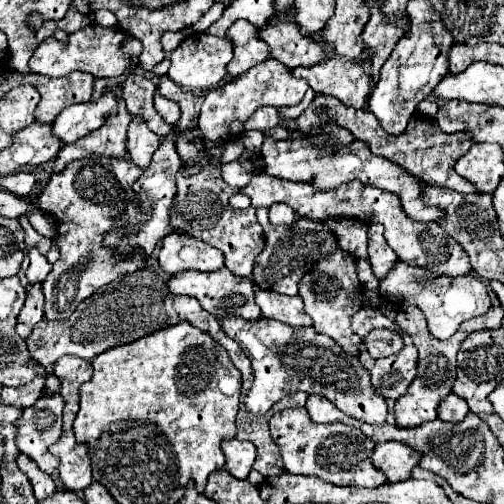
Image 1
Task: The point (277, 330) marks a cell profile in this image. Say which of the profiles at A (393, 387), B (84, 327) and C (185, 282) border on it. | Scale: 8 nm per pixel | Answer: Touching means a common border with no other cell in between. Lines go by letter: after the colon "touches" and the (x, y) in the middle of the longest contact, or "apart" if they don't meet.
A: touches (370, 378)
B: touches (242, 352)
C: touches (240, 318)

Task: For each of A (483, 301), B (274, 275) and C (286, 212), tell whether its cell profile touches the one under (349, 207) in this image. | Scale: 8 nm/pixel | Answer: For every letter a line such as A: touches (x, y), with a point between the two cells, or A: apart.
A: touches (432, 270)
B: touches (312, 219)
C: touches (287, 204)

